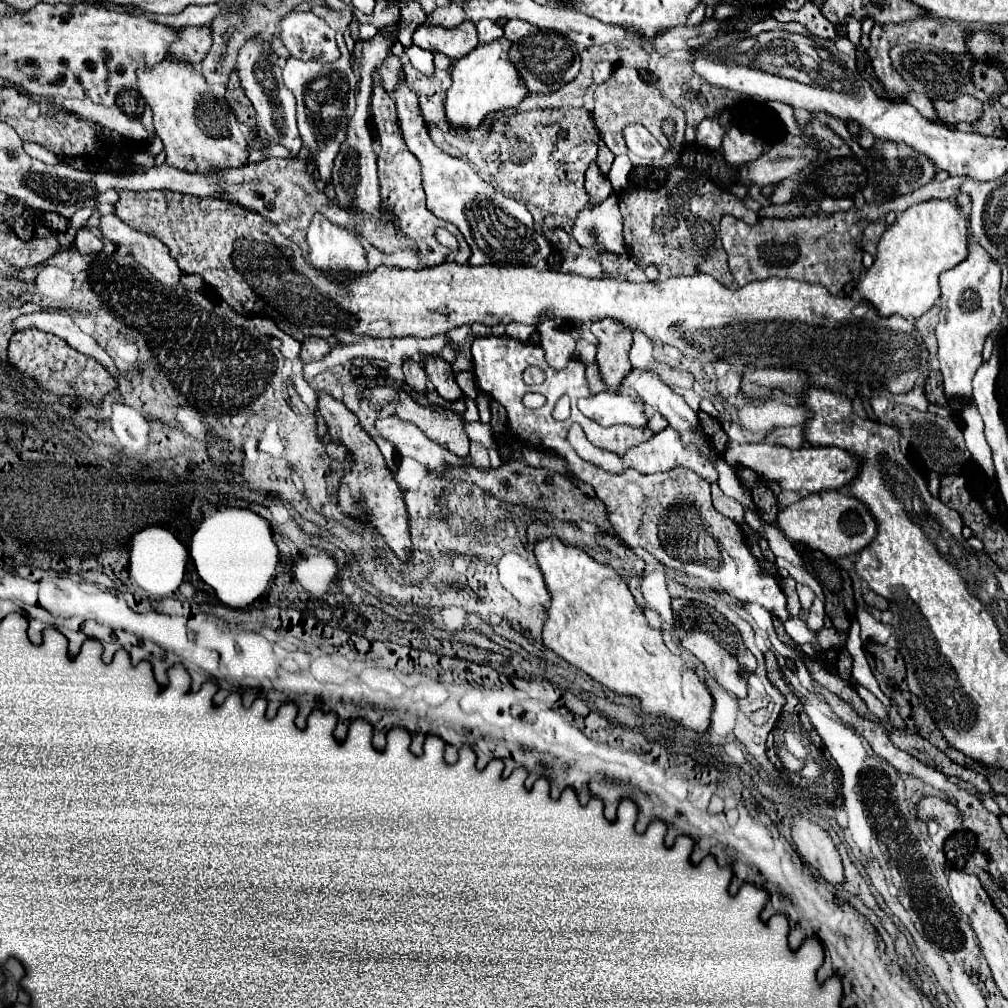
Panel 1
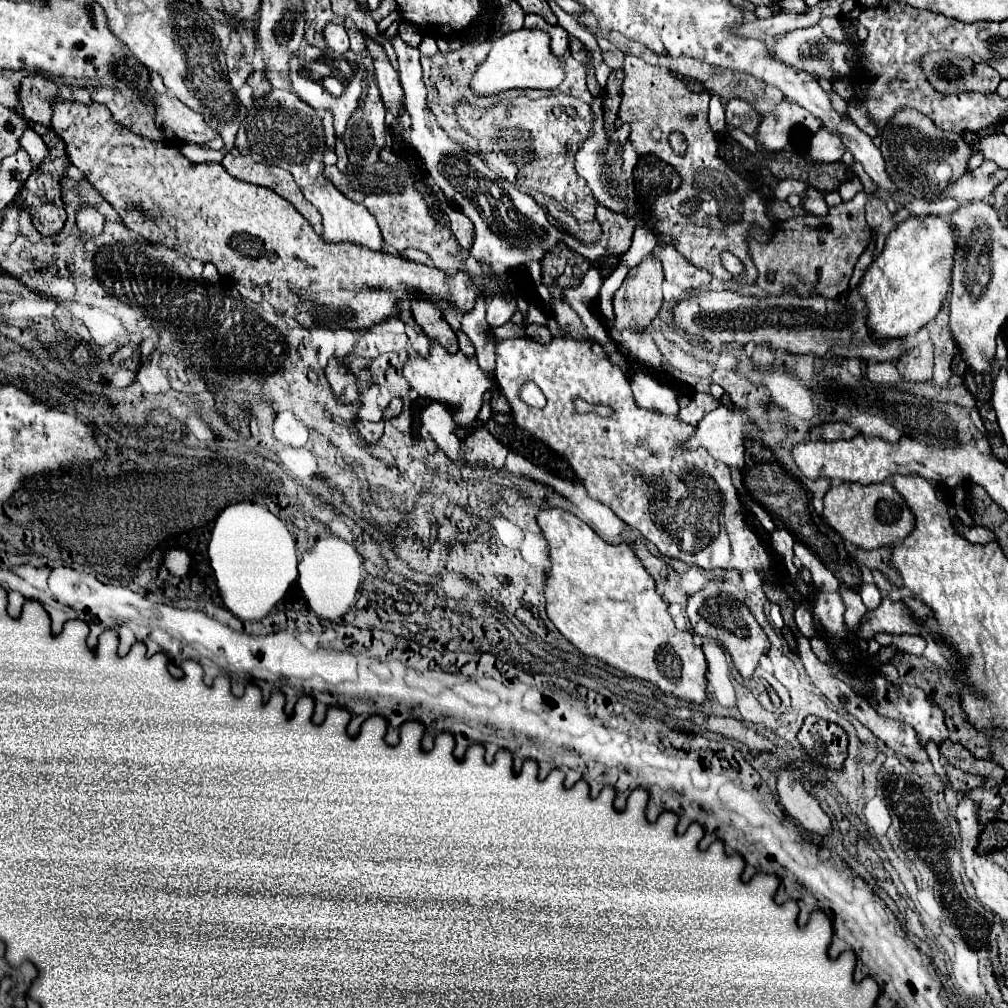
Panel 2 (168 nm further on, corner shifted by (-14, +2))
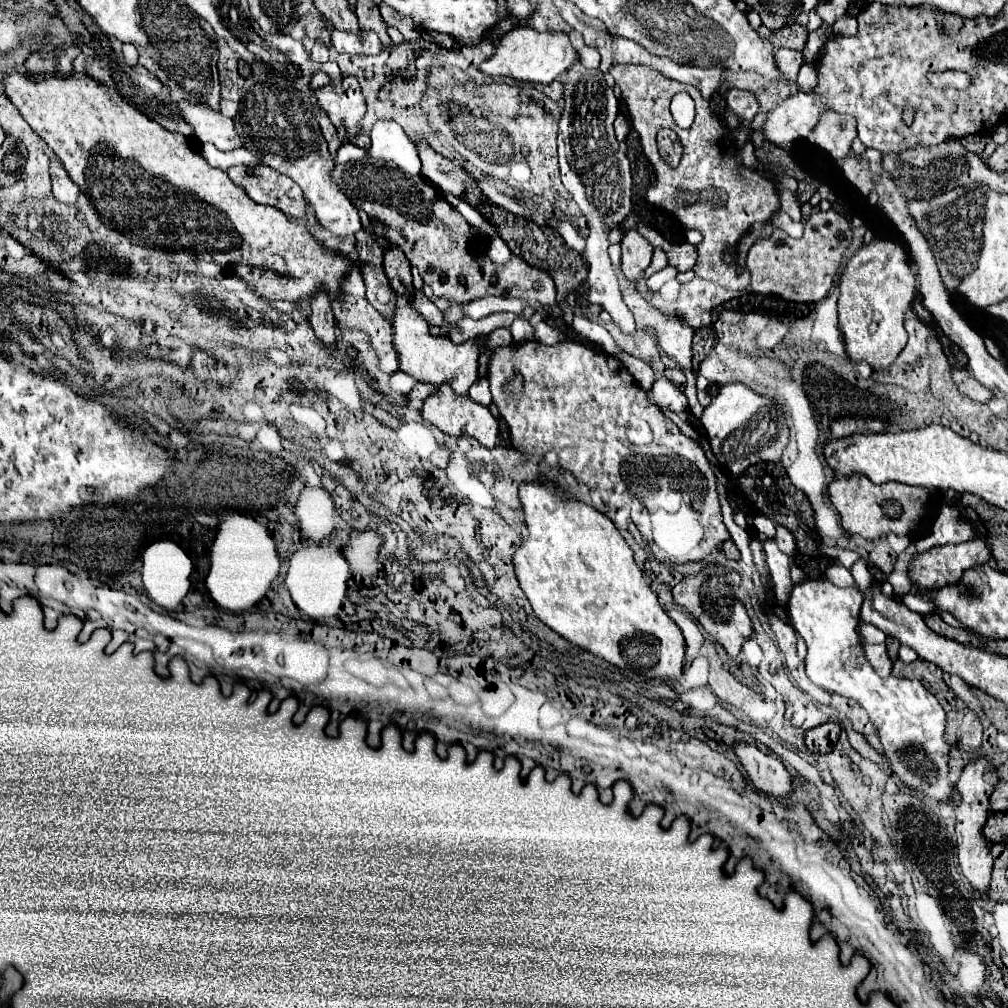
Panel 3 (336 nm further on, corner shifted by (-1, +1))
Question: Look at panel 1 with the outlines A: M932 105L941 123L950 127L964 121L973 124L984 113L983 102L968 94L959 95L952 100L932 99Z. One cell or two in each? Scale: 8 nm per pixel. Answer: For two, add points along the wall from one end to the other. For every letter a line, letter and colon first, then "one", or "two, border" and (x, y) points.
A: one

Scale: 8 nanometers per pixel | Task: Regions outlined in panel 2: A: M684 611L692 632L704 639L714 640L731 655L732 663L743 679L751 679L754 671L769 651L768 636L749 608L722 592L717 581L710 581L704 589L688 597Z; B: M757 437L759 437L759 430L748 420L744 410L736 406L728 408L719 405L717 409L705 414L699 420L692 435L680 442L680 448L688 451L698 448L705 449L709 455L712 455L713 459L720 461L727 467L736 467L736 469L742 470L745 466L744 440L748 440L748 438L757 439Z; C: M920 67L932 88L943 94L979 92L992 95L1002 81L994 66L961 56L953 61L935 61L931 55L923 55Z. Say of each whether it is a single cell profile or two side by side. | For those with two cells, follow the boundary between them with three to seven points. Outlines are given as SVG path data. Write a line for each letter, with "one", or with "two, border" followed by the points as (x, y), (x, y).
A: one
B: one
C: one

